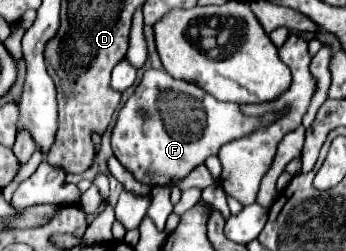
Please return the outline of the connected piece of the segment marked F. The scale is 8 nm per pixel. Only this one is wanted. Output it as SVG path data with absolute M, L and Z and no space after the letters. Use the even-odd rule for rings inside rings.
M149 68L133 96L119 110L111 132L111 148L121 166L129 170L141 184L175 186L193 168L203 164L209 156L217 154L221 144L239 136L249 136L255 130L277 122L285 114L287 110L267 112L265 116L245 116L241 114L239 104L219 102L195 84L175 80L165 70ZM139 110L145 110L149 116L143 120ZM169 122L175 122L177 128L169 130Z

